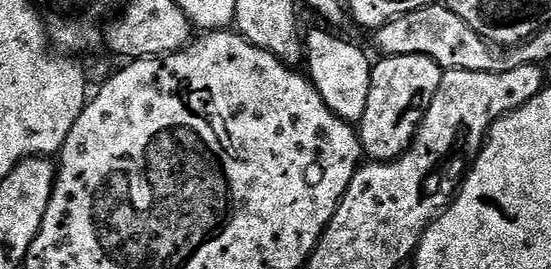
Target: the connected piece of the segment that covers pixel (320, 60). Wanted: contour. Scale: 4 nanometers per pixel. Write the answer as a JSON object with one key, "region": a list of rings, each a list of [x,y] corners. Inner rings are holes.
{"region":[[[317,28],[306,35],[303,40],[305,46],[304,63],[309,64],[307,75],[319,90],[323,102],[331,106],[331,110],[344,120],[360,121],[363,110],[367,110],[367,94],[371,90],[371,60],[365,57],[361,48],[356,48],[349,40],[340,40],[329,32]]]}

